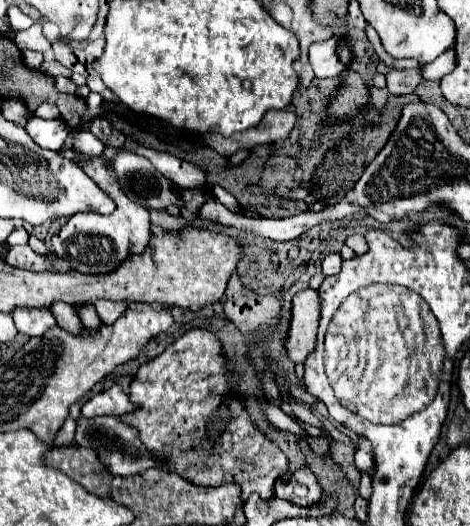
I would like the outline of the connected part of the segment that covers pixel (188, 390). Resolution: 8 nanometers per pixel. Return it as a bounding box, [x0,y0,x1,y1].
[130,329,288,501]

